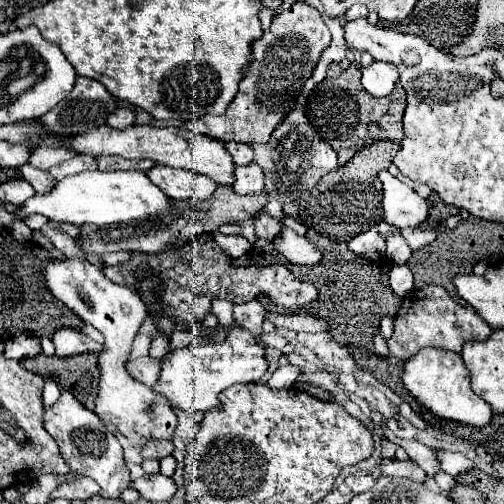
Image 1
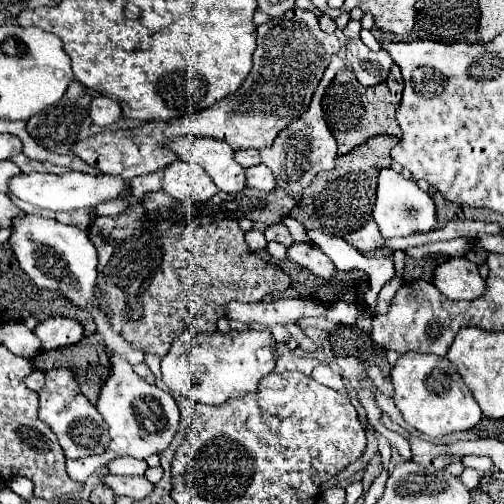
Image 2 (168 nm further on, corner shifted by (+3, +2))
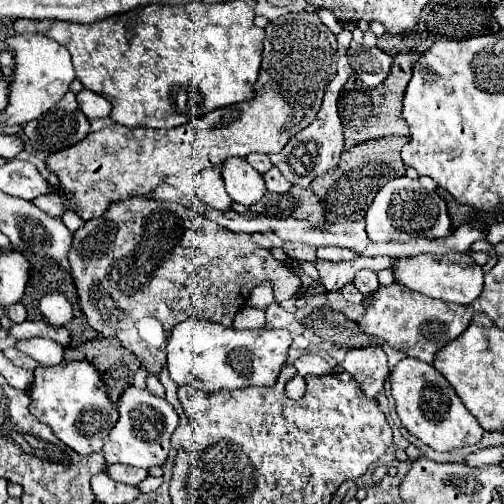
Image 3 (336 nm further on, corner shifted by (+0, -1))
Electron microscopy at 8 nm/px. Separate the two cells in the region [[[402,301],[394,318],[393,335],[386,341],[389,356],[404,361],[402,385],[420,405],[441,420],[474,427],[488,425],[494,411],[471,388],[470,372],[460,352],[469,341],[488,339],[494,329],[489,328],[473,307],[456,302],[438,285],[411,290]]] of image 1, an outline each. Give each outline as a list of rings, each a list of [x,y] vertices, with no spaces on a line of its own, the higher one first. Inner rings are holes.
[[[428,285],[414,289],[402,298],[403,303],[394,318],[394,331],[386,344],[389,356],[406,361],[424,347],[435,347],[460,353],[469,341],[483,341],[493,333],[488,323],[469,305],[462,305],[450,297],[446,289]]]
[[[424,347],[414,357],[404,361],[402,385],[416,401],[441,420],[455,421],[474,427],[488,425],[494,415],[487,401],[471,388],[470,372],[456,351]]]

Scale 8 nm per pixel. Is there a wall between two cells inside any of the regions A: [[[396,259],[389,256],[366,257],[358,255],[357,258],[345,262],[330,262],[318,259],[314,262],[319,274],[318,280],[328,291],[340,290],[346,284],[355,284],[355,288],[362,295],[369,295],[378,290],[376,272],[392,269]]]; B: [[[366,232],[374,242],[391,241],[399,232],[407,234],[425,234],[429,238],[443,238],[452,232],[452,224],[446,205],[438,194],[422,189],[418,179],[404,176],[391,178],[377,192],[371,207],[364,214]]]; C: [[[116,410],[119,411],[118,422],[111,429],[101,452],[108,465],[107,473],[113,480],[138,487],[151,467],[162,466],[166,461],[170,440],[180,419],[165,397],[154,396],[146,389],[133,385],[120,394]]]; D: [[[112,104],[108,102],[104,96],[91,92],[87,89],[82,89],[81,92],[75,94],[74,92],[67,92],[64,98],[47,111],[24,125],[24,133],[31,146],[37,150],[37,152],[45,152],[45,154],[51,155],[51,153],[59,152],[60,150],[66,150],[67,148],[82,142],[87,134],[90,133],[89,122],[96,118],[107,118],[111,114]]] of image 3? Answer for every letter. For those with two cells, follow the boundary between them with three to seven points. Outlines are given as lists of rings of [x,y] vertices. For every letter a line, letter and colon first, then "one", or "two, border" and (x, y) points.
A: two, border (375, 272), (370, 268), (362, 268), (354, 276), (353, 281)
B: one
C: two, border (108, 465), (119, 462), (142, 467), (147, 471)
D: two, border (76, 94), (78, 107), (89, 121)

